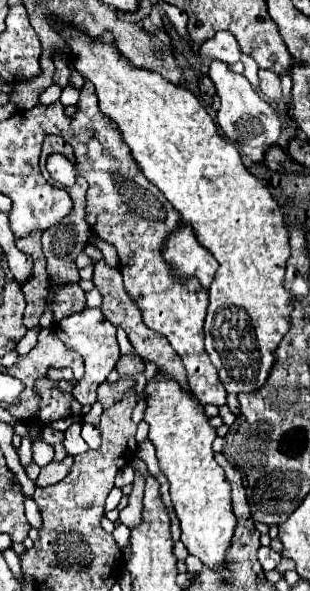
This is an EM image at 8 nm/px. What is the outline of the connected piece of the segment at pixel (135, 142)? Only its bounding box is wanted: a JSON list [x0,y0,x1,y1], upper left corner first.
[60,26,292,392]

